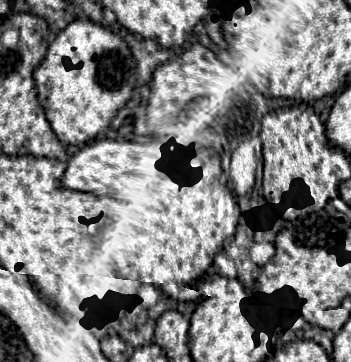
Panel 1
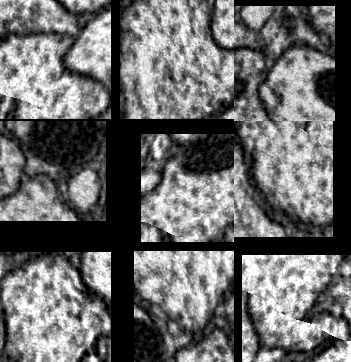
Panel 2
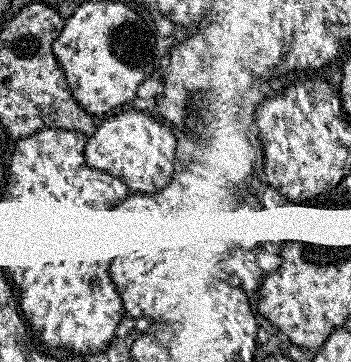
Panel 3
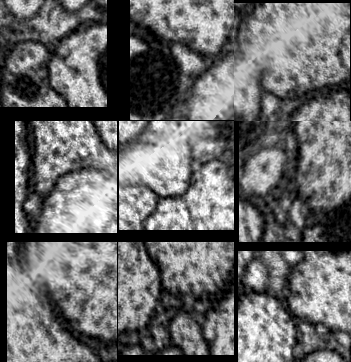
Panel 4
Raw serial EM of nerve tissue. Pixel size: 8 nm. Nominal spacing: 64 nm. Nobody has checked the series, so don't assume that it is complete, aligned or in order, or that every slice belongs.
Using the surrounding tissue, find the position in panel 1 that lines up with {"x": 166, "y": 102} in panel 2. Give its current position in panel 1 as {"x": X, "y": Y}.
{"x": 287, "y": 78}

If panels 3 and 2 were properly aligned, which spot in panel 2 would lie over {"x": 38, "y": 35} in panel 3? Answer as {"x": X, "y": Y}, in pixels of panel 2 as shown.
{"x": 244, "y": 81}

